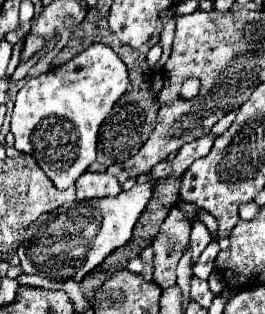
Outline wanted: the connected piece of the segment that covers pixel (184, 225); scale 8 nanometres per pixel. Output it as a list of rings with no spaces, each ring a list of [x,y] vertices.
[[[172,207],[158,235],[154,237],[154,281],[168,289],[176,285],[176,265],[188,247],[190,219],[178,207]]]

